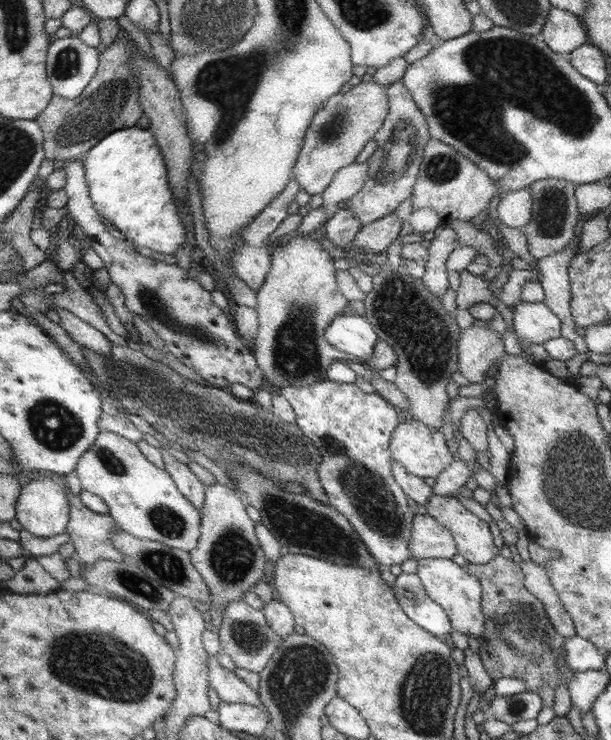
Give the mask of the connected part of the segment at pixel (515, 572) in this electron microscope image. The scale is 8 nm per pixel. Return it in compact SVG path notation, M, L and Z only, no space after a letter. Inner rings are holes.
M498 554L488 564L465 564L464 569L476 576L482 585L482 613L484 613L484 632L480 639L478 652L486 673L495 682L504 677L522 678L528 691L538 693L542 686L550 684L556 690L562 682L569 684L575 672L566 663L565 636L554 628L545 605L537 596L524 588L525 571L518 564ZM558 663L562 664L562 671Z

